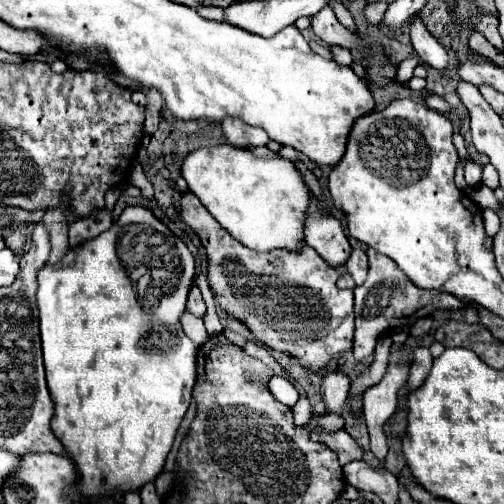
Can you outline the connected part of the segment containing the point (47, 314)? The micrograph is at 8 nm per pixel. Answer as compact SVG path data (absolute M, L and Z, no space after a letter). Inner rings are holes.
M128 206L110 230L76 248L68 248L60 262L44 264L38 272L40 338L46 380L54 398L52 432L76 462L82 496L96 498L108 496L110 490L140 490L146 482L154 480L164 466L174 434L192 400L198 346L184 334L180 316L186 312L196 264L192 252L178 236L176 258L172 258L172 250L168 250L170 254L160 252L168 244L160 242L160 228L164 226L148 208ZM174 272L176 296L168 296L174 288Z

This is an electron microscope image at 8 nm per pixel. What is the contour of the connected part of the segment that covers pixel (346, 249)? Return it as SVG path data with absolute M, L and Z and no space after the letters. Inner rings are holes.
M312 192L308 214L304 220L304 240L332 266L344 264L352 252L342 224L332 214L326 214L322 210L320 200Z

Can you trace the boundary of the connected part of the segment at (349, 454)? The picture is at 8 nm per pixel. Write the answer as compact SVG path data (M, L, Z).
M338 430L338 432L332 432L332 434L326 434L326 432L318 434L318 432L314 432L312 440L328 444L328 448L332 448L338 454L342 466L346 462L352 462L352 460L362 460L362 450L360 450L358 442L344 430Z

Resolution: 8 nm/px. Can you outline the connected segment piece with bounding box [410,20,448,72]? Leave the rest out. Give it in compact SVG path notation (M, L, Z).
M422 20L412 22L410 38L412 38L412 46L414 46L416 54L420 56L420 60L424 64L428 64L430 68L434 68L438 72L444 72L448 68L448 52L446 52L446 48L426 30Z

